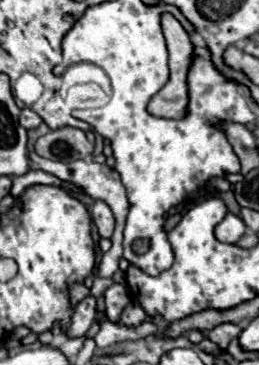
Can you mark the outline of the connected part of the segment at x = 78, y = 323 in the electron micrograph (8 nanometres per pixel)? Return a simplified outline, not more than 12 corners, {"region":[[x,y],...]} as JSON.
{"region":[[96,298],[78,302],[68,338],[84,336],[96,318]]}

